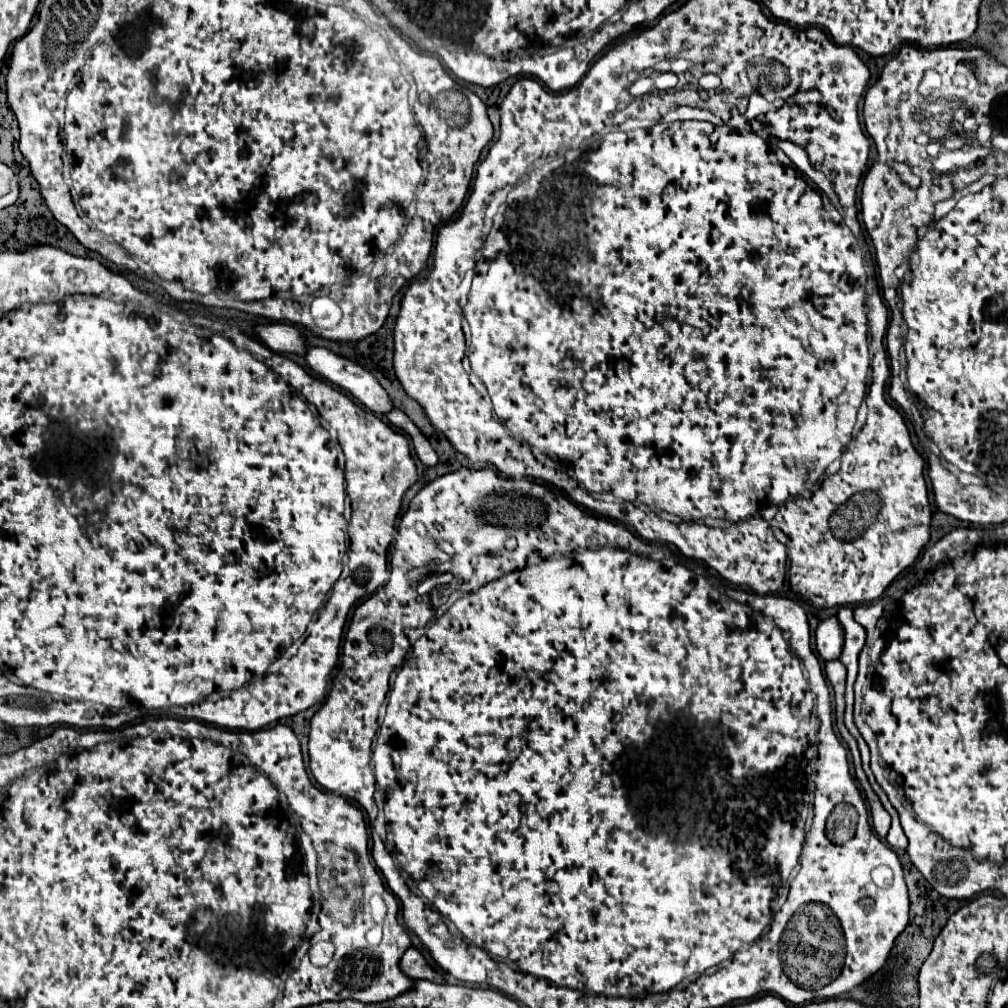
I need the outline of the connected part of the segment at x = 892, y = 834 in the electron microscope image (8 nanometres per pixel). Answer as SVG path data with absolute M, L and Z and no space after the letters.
M884 804L884 808L886 808L888 814L892 816L892 826L890 826L890 832L888 832L888 836L886 836L886 842L888 842L892 848L906 848L908 840L906 840L906 834L904 834L904 830L902 830L900 822L898 822L896 810L892 808L892 804Z

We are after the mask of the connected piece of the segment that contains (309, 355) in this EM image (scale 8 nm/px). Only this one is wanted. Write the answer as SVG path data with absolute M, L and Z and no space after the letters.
M320 346L308 348L304 354L304 360L310 366L310 370L314 370L318 376L350 392L356 400L360 400L374 414L386 414L392 408L392 402L386 390L362 366Z

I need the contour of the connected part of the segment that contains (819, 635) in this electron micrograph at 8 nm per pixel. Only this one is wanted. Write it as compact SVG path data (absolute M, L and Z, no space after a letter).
M836 616L826 618L816 628L816 650L824 660L836 660L840 656L844 638L842 628L836 620Z

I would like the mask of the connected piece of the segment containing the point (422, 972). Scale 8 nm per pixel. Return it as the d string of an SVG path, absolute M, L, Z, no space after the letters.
M410 946L402 960L400 960L400 970L410 976L412 980L430 980L430 982L444 982L444 978L426 962L426 958L414 948Z

